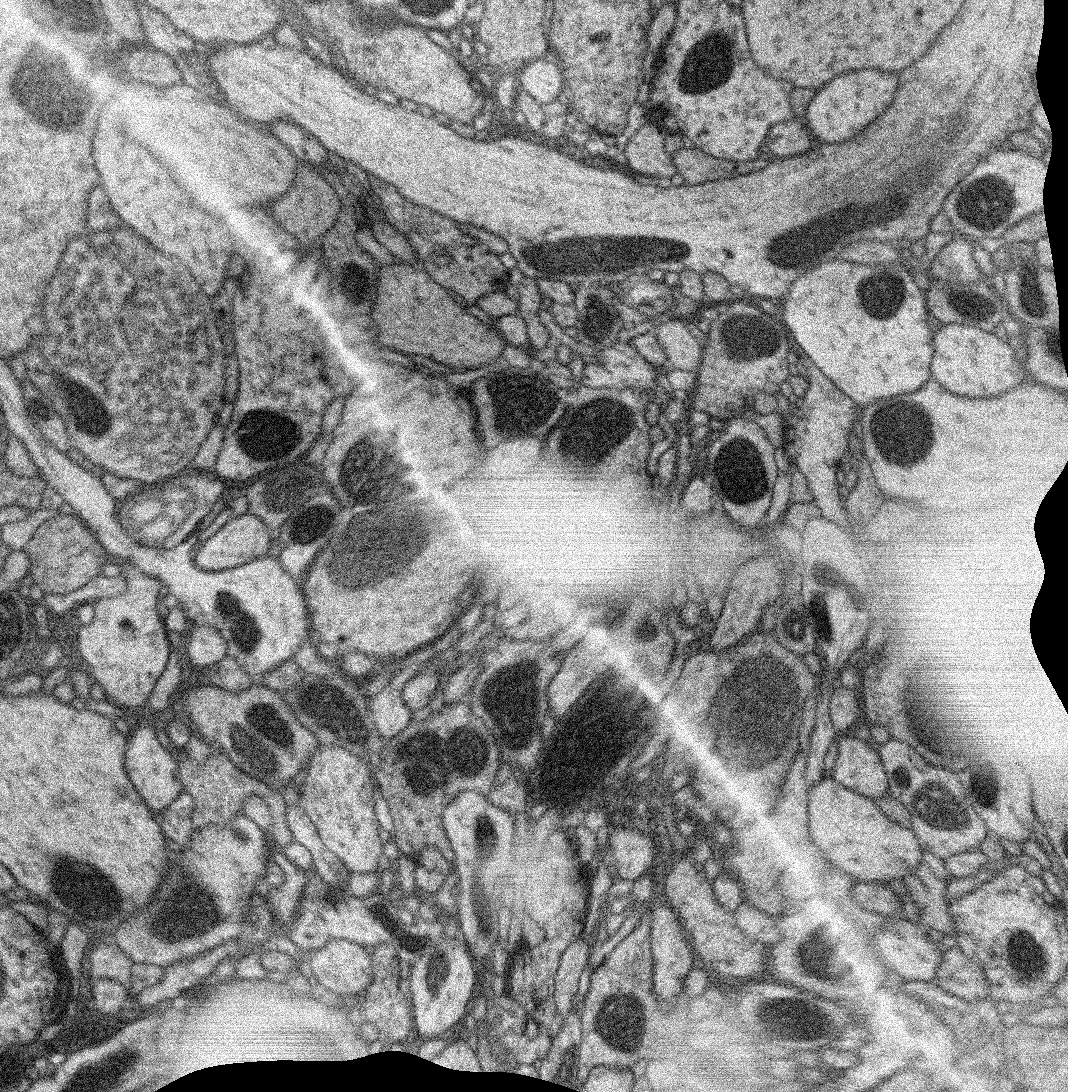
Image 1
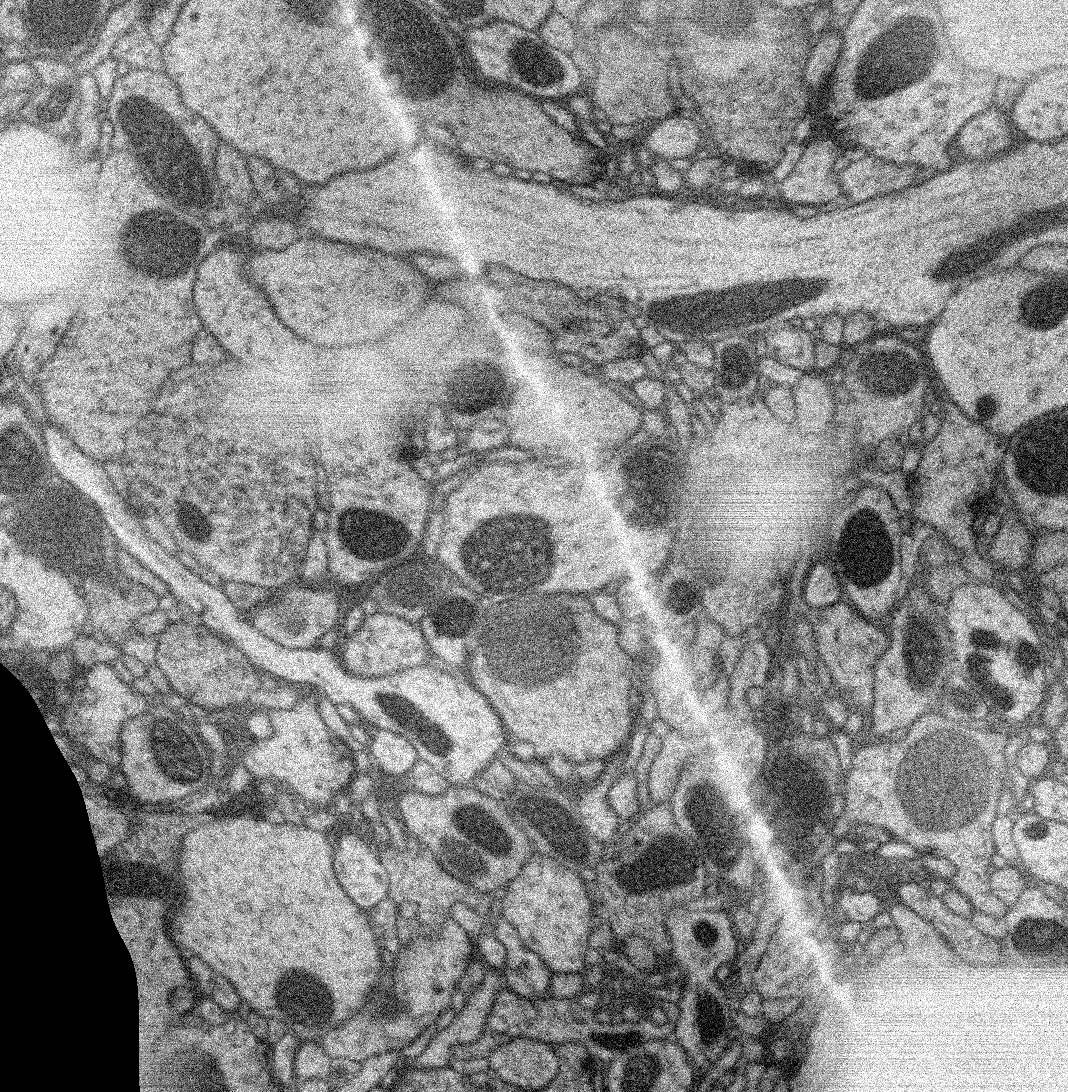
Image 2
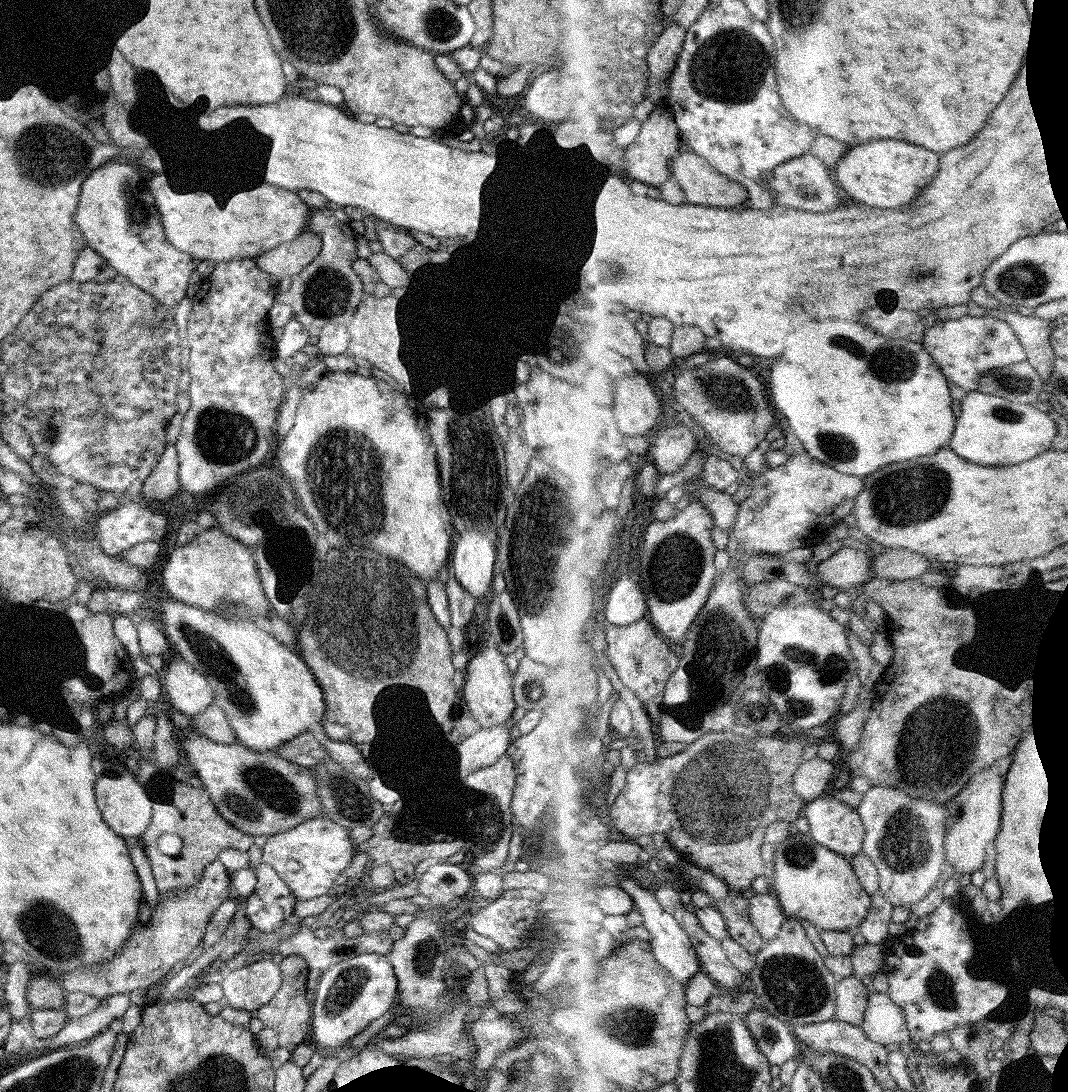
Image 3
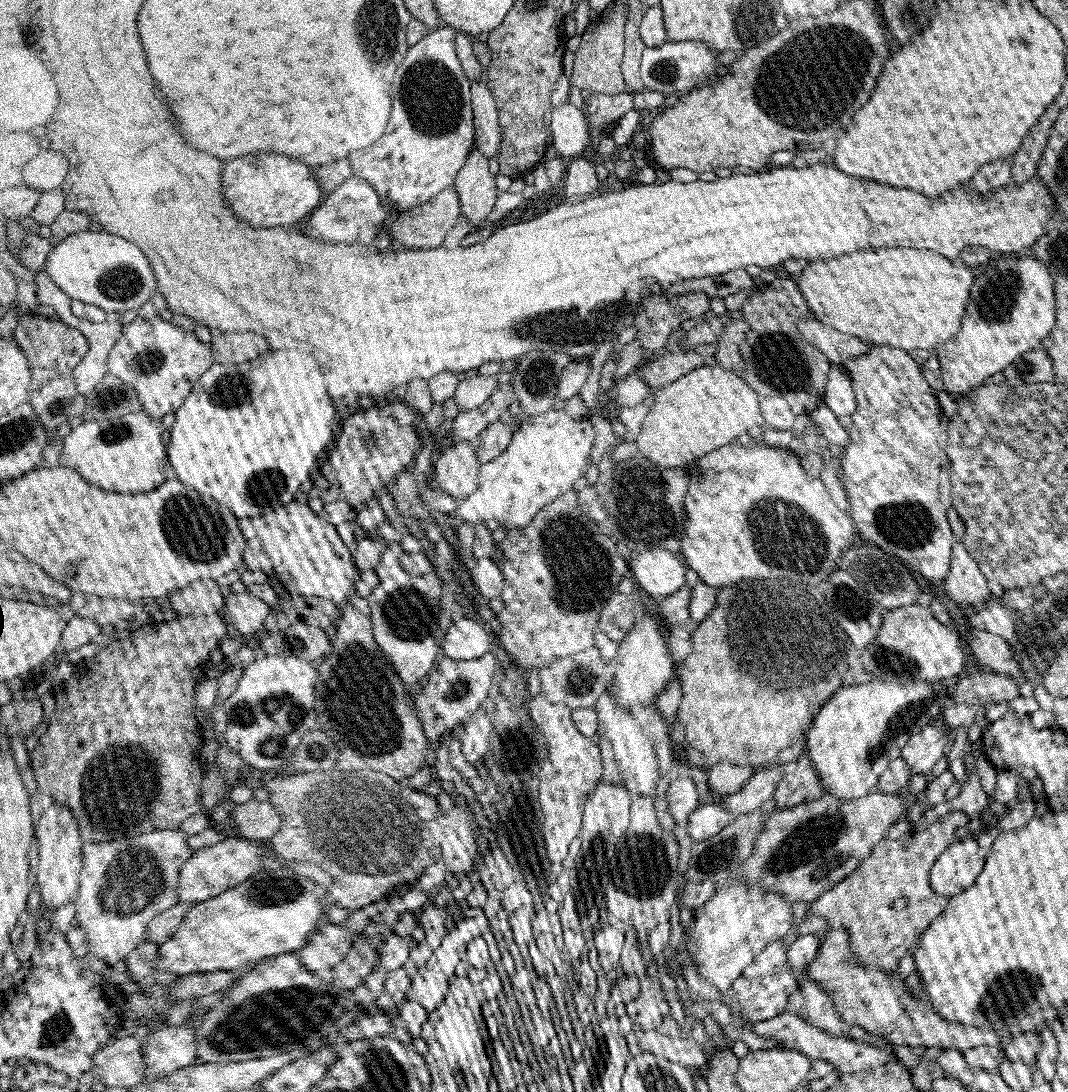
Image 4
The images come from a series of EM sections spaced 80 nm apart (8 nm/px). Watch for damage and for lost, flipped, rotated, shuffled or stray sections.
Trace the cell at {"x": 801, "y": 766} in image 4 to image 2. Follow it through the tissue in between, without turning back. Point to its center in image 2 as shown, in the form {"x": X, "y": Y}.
{"x": 494, "y": 784}

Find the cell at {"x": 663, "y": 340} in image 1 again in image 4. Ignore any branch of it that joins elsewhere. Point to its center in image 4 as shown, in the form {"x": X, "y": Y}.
{"x": 456, "y": 472}

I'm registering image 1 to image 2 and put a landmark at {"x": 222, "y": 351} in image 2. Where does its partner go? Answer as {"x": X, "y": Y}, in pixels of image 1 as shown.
{"x": 125, "y": 219}

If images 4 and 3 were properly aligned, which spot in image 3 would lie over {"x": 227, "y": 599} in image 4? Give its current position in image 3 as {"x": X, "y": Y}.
{"x": 870, "y": 559}

